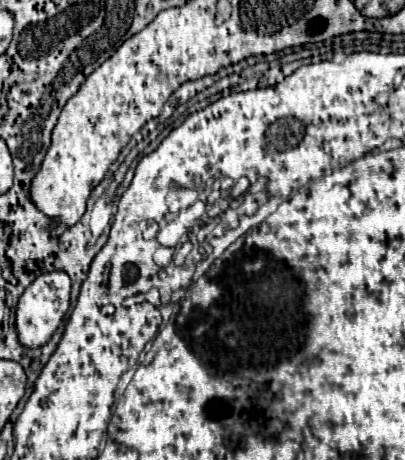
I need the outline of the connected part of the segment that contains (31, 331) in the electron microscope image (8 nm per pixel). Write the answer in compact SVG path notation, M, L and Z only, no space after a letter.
M56 270L56 272L46 272L40 274L20 296L16 304L16 332L18 332L18 342L24 348L40 348L44 346L50 336L58 330L64 314L68 312L70 306L70 278L66 272Z

